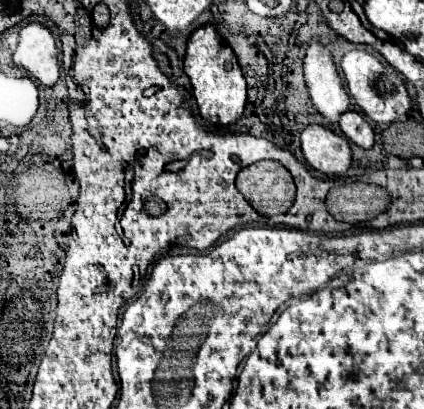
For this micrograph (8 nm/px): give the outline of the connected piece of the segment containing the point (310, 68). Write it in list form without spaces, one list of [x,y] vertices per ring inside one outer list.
[[[311,42],[305,56],[305,84],[315,110],[333,126],[349,110],[349,96],[333,64],[333,56],[319,42]]]

